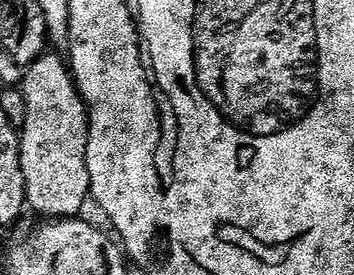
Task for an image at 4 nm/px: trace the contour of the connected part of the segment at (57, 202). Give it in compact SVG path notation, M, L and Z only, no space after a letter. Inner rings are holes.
M46 54L40 56L34 64L24 69L25 81L19 84L27 102L25 121L20 124L21 161L23 178L27 186L28 207L33 208L41 218L73 218L90 199L89 175L87 174L87 138L89 137L89 114L81 92L77 88L70 65L60 55Z

